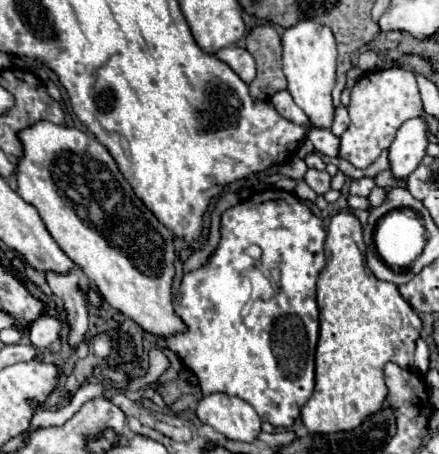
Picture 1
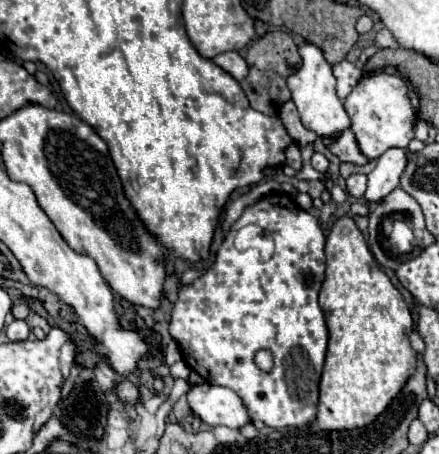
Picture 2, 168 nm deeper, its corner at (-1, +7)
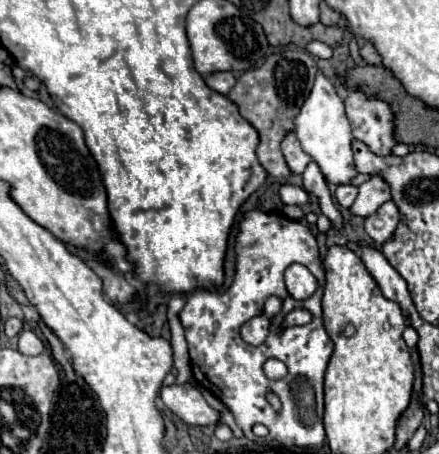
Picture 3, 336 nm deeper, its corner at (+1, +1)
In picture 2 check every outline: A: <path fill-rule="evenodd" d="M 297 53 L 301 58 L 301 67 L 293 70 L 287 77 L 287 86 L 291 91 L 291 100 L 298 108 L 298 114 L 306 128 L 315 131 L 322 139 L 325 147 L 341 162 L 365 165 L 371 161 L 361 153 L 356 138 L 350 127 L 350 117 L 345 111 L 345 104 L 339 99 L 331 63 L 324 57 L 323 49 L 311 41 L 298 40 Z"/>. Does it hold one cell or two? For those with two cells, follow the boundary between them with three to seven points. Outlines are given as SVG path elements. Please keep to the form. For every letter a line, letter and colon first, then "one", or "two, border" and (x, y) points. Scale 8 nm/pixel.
A: two, border (348, 128), (342, 129), (334, 136), (323, 136), (321, 138)

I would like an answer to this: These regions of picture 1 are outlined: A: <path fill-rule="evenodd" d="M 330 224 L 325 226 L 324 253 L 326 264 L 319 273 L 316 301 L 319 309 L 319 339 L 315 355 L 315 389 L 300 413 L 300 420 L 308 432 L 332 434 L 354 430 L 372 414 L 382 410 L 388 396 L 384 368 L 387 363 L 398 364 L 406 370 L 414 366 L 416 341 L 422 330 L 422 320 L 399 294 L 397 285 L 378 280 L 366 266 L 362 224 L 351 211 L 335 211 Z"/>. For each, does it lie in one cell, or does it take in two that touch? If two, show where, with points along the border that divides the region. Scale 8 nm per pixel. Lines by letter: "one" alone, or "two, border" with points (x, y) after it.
A: one

